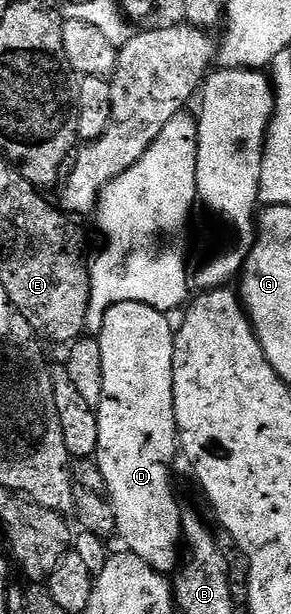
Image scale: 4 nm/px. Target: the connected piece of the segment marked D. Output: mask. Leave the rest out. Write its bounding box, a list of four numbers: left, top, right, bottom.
[96,303,184,573]

